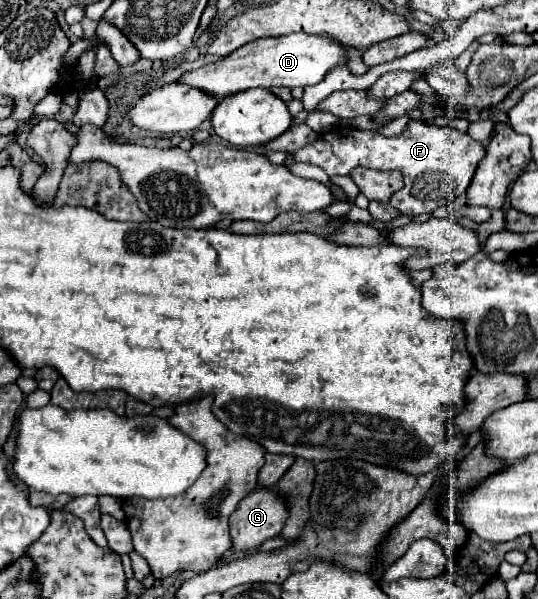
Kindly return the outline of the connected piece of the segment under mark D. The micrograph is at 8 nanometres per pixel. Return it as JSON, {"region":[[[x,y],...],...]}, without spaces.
{"region":[[[284,35],[276,39],[258,39],[252,43],[246,43],[246,47],[240,47],[238,51],[232,51],[220,61],[208,63],[200,69],[186,71],[178,79],[178,83],[200,89],[208,95],[214,95],[218,99],[240,93],[252,87],[272,89],[272,87],[308,87],[316,85],[324,79],[324,75],[344,61],[344,47],[338,43],[332,43],[324,35]]]}

